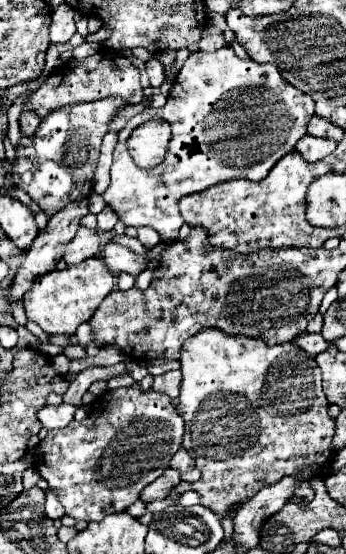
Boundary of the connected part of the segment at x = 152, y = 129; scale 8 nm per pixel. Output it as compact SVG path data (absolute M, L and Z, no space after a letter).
M157 118L136 128L127 144L141 168L153 168L163 162L170 140L171 126Z

